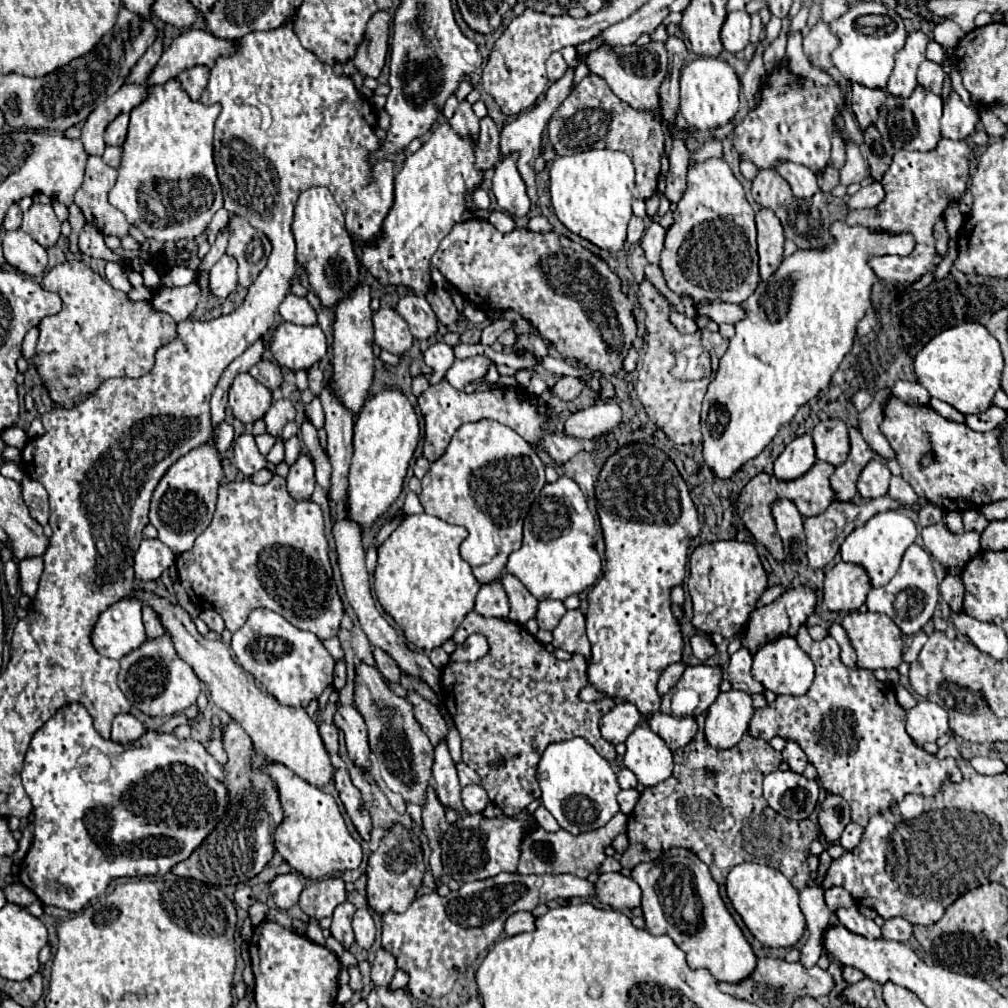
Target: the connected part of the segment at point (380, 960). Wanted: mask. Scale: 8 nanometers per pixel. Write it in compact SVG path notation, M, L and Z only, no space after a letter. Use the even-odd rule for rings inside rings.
M377 950L377 956L375 956L375 962L371 966L371 980L375 984L389 984L393 974L397 970L397 960L391 952L387 950Z

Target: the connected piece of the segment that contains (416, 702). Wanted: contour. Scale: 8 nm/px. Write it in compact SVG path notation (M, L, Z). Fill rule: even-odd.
M409 692L407 700L413 704L415 718L417 718L421 730L429 736L431 744L435 746L439 740L445 740L447 738L447 724L441 718L439 710L429 700L425 700L421 694L417 694L417 692Z

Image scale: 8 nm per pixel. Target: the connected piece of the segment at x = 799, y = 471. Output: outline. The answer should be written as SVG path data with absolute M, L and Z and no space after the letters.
M803 434L795 438L775 460L775 476L783 482L797 480L805 476L815 462L817 462L817 456L815 456L813 438L809 434Z

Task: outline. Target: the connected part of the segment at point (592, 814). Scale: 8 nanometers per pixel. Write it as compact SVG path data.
M583 738L549 744L537 768L537 780L543 792L543 806L557 818L561 828L571 834L599 830L621 810L617 802L621 788L615 772L611 770L609 762L601 758L597 750Z

